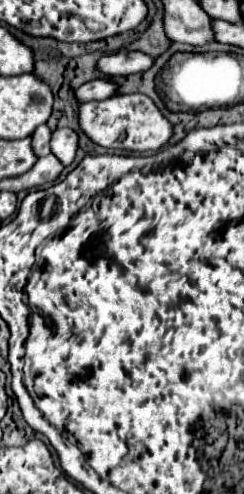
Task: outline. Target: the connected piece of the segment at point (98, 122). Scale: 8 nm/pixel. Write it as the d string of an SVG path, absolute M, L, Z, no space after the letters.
M114 94L106 100L94 100L80 106L80 128L90 140L112 150L146 152L160 150L174 134L172 122L158 110L146 94Z

